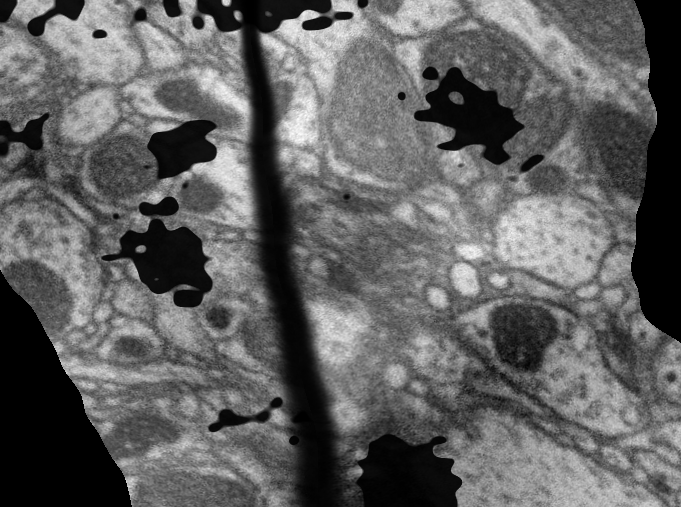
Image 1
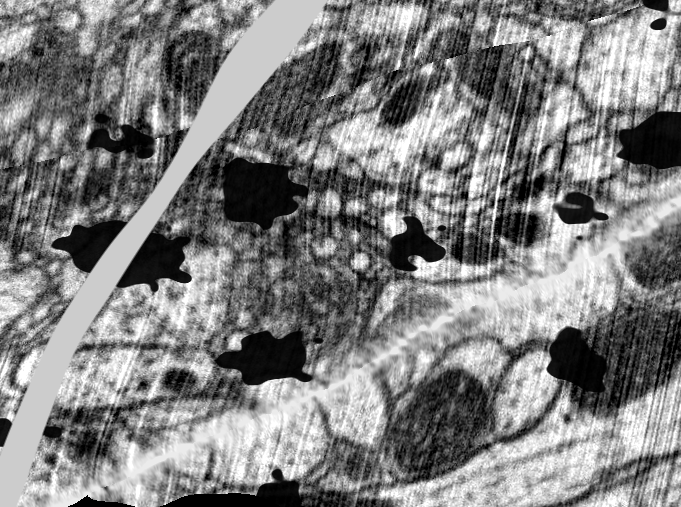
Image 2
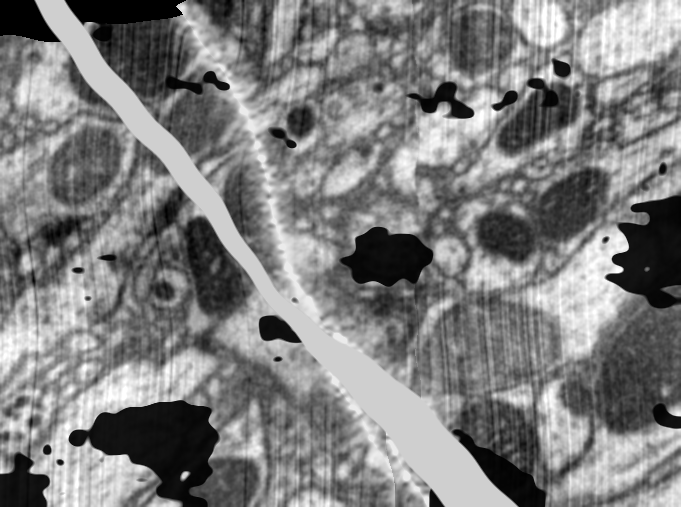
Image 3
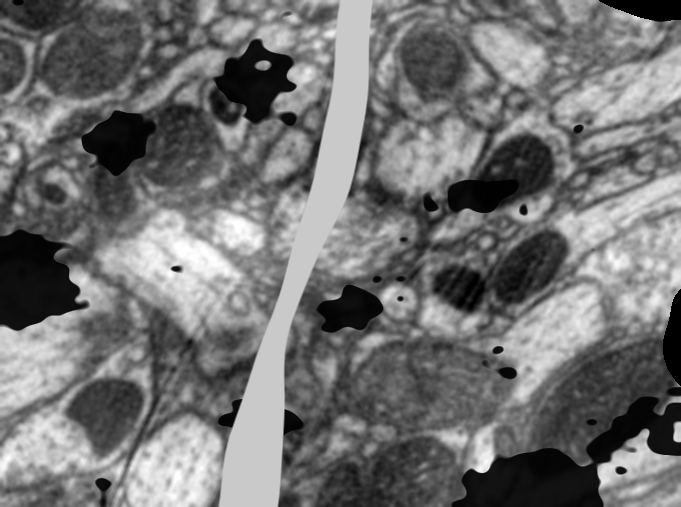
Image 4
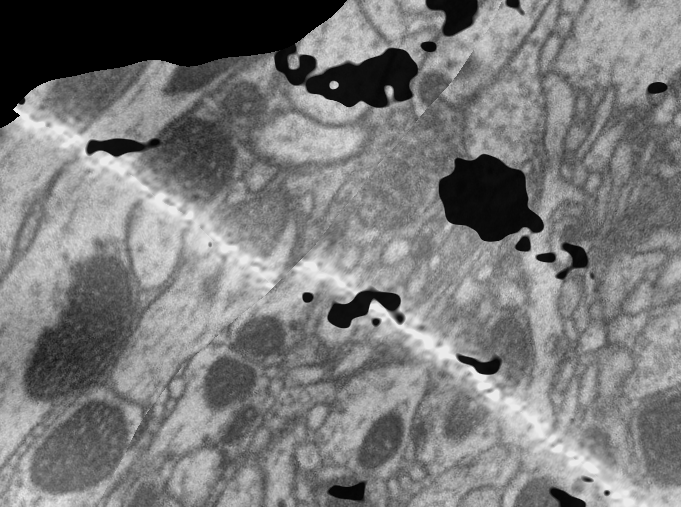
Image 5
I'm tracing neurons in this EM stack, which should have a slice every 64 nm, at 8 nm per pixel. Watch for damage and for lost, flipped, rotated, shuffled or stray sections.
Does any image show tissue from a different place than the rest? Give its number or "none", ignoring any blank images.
none

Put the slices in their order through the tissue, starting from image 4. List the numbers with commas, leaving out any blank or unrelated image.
4, 3, 1, 5, 2

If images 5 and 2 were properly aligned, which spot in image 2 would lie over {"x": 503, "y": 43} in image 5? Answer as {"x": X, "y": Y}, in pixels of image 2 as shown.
{"x": 118, "y": 355}

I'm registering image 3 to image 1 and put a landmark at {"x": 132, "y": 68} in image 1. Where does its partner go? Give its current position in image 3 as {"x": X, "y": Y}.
{"x": 591, "y": 69}

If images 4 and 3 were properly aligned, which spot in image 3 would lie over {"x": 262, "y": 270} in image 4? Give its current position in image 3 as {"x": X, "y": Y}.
{"x": 348, "y": 289}

